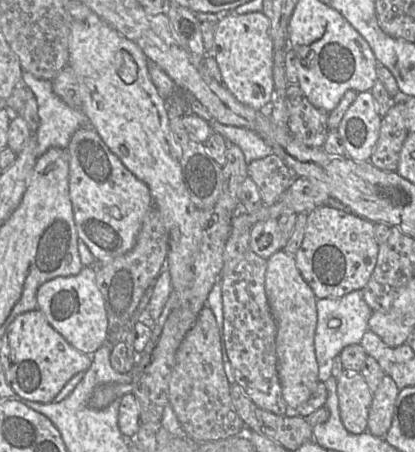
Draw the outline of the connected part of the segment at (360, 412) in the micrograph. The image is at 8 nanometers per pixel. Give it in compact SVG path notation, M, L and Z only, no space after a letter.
M348 371L335 377L340 418L345 428L353 434L367 430L369 409L373 392L360 371Z

